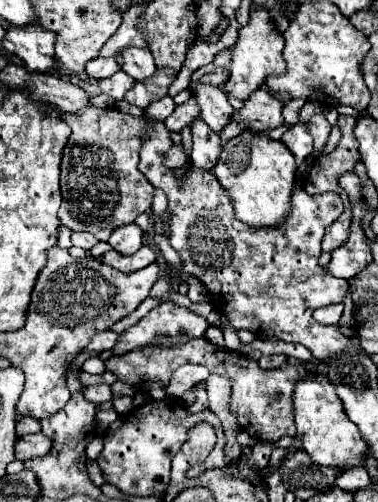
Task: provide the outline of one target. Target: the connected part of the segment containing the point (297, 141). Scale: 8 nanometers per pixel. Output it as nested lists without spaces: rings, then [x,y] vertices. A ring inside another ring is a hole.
[[[303,123],[289,127],[289,129],[283,133],[281,141],[285,141],[287,147],[291,147],[297,167],[300,166],[305,161],[305,157],[311,155],[311,151],[313,151],[313,147],[311,147],[313,139],[309,139],[309,133],[305,133],[305,125],[303,125]]]

